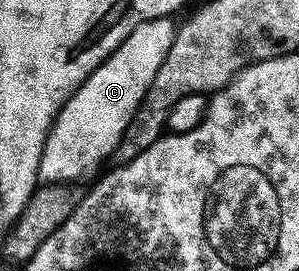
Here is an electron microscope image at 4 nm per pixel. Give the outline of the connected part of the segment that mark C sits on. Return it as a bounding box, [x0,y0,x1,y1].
[38,17,177,184]

